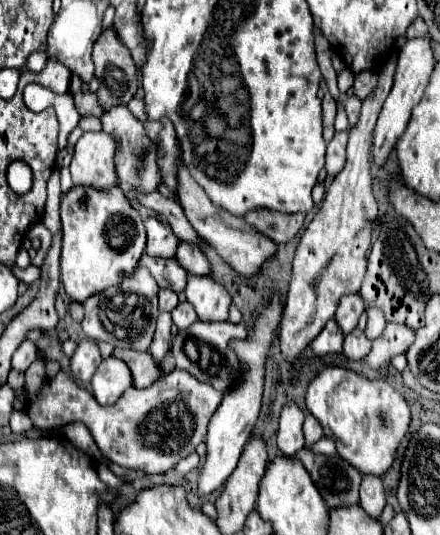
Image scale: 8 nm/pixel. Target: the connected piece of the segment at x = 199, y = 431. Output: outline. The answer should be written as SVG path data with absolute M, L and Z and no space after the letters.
M60 369L56 377L46 379L36 397L28 401L26 413L38 429L64 427L76 421L84 423L100 451L112 463L144 473L164 473L182 457L194 453L194 447L206 439L206 423L220 403L222 391L200 383L188 371L174 369L162 375L154 385L146 389L130 387L114 405L102 407L86 387Z

